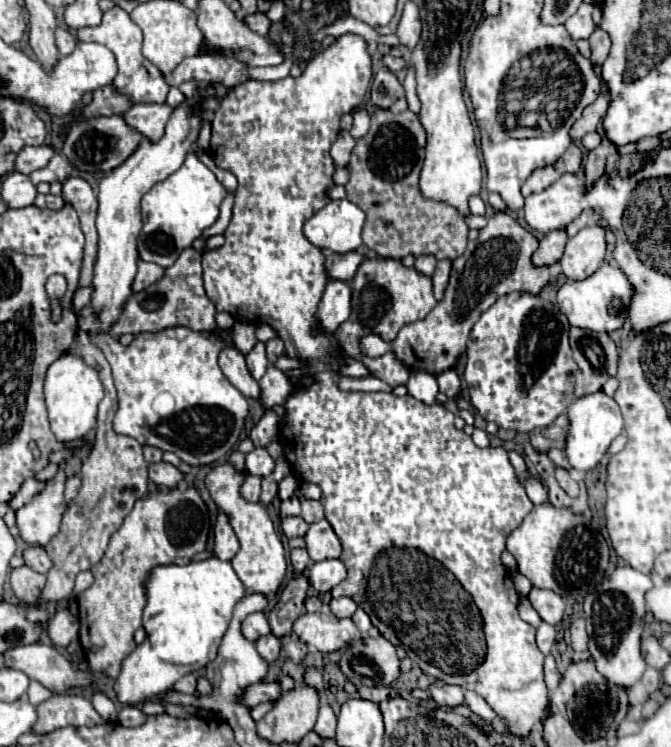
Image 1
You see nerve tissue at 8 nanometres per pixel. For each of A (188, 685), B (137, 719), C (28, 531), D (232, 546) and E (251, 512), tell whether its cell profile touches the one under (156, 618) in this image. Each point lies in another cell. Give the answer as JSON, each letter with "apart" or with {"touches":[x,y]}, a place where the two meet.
{"A":{"touches":[183,676]},"B":{"touches":[130,704]},"C":"apart","D":{"touches":[221,559]},"E":{"touches":[237,576]}}

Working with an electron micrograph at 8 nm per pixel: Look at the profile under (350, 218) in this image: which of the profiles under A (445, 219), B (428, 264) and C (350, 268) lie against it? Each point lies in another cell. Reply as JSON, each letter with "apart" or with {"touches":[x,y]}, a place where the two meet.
{"A":{"touches":[364,220]},"B":"apart","C":{"touches":[340,253]}}

